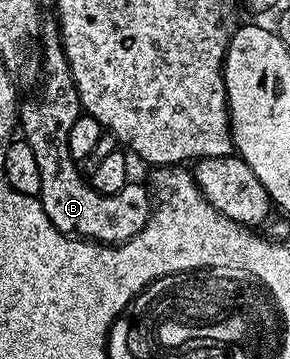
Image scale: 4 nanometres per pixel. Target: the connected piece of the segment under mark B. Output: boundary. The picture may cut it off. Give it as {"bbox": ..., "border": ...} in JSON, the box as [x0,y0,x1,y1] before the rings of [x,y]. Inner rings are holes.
{"bbox":[18,20,154,245],"border":[[[55,20],[41,24],[38,49],[42,54],[42,80],[37,97],[28,97],[18,105],[18,129],[22,139],[34,151],[38,162],[38,175],[42,179],[39,200],[42,211],[58,227],[60,233],[102,245],[121,245],[146,225],[154,208],[154,197],[147,188],[129,183],[114,195],[94,191],[89,178],[80,172],[80,166],[70,155],[70,126],[82,112],[78,91],[70,75],[70,65],[60,42],[60,27]],[[148,192],[148,193],[147,193]]]}

